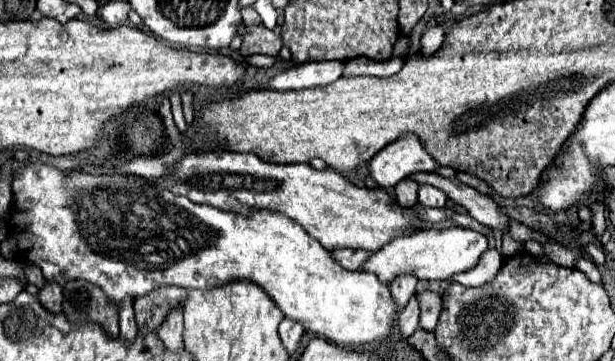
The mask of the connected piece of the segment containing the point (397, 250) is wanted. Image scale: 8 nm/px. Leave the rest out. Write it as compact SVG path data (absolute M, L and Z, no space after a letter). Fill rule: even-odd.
M424 229L406 237L398 237L384 245L380 251L372 253L370 259L360 267L362 271L374 273L382 283L390 285L398 275L414 275L416 279L450 279L454 273L472 269L480 255L488 249L488 239L472 229Z

